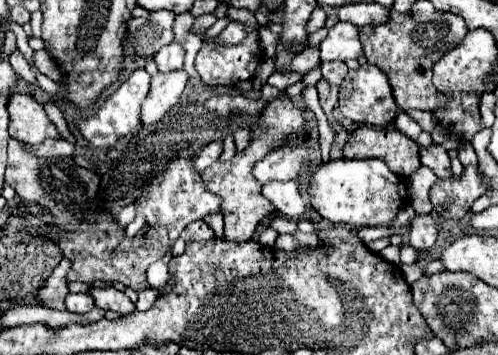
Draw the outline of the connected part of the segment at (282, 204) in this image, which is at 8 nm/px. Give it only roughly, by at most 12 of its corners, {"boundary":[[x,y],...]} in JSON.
{"boundary":[[270,181],[262,193],[284,217],[306,217],[298,181]]}

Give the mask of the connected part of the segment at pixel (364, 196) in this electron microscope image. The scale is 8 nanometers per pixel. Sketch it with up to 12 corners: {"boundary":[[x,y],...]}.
{"boundary":[[336,159],[312,207],[350,227],[388,225],[406,183],[380,159]]}

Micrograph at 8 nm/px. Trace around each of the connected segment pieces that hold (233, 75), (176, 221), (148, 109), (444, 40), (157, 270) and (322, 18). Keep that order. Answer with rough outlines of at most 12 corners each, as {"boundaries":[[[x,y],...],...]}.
{"boundaries":[[[230,7],[228,17],[248,25],[238,45],[206,43],[196,71],[206,85],[251,79],[260,63],[256,19]],[[192,155],[172,159],[136,201],[174,243],[188,223],[220,211]],[[184,69],[156,73],[142,105],[144,125],[160,121],[180,99]],[[416,1],[360,29],[368,63],[402,111],[446,97],[432,65],[468,33],[462,17]],[[168,251],[148,267],[148,283],[160,291],[168,283]],[[317,6],[312,12],[308,25],[308,34],[324,27],[327,15]]]}

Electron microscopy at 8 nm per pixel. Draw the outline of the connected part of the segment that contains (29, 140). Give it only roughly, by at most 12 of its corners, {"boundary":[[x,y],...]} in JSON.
{"boundary":[[28,93],[8,101],[10,135],[26,145],[60,137]]}

